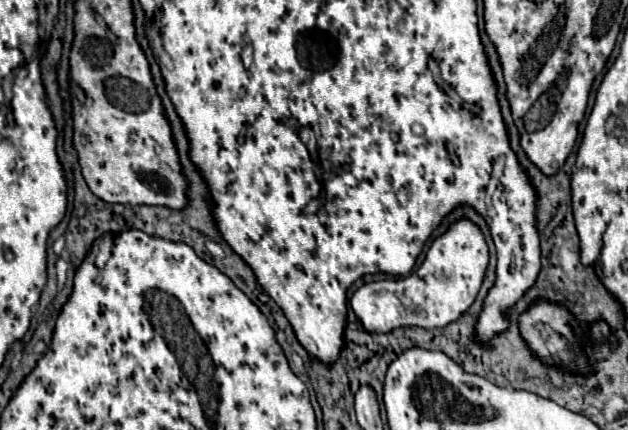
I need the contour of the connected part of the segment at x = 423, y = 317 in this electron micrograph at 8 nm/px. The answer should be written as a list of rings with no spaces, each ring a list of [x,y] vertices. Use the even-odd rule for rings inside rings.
[[[462,218],[452,224],[446,234],[432,242],[428,256],[418,270],[402,278],[364,284],[354,292],[350,304],[368,332],[390,332],[400,326],[442,328],[458,320],[470,308],[484,280],[486,266],[488,246],[482,232],[468,218]],[[390,294],[400,300],[400,304],[390,302]]]

